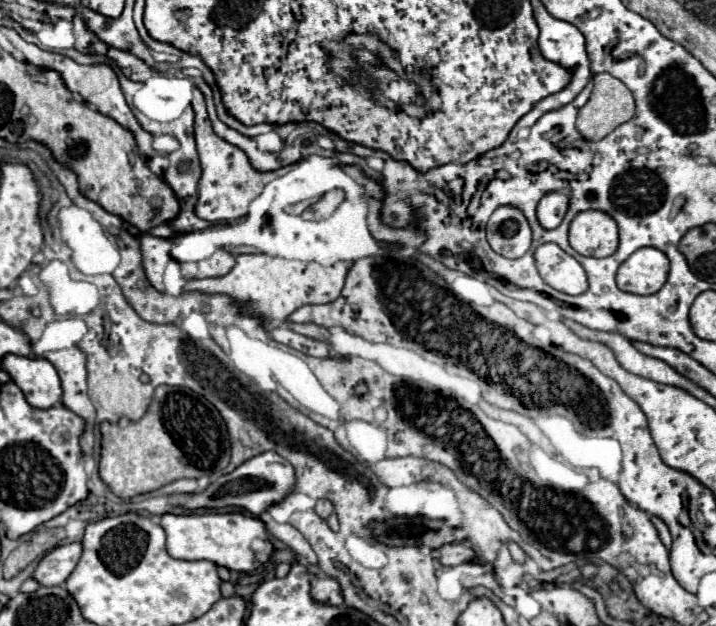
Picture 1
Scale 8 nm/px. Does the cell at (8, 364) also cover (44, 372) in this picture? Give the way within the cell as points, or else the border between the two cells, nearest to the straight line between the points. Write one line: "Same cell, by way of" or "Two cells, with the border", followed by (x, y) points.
Same cell, by way of (32, 369)

